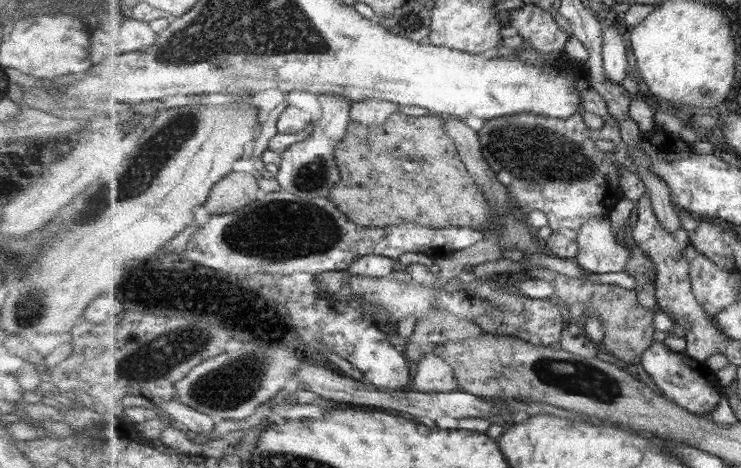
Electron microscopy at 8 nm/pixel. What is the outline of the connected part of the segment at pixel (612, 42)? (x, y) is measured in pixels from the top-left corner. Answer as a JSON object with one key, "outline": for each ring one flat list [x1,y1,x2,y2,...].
{"outline":[[611,25,604,30,602,55,604,60,604,73,615,84,623,84,623,80,627,78,627,70,629,70,629,62,627,62,627,45,630,47,629,37,628,42,625,42,628,36,628,30,622,34,617,32,615,25]]}

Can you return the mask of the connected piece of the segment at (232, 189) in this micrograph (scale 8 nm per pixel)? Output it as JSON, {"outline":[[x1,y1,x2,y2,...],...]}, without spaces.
{"outline":[[230,172,225,180,217,182,202,207,213,215,230,215,263,197,258,175]]}

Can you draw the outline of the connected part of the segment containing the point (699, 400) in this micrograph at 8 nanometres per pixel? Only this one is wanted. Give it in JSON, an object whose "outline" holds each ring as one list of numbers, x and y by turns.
{"outline":[[654,341,654,343,642,354,640,362,648,376,662,390,662,394,681,405,685,410,693,414,707,414,720,406,724,392,717,372,711,370,705,361,699,361,687,355,685,352,673,352,668,347,667,341]]}

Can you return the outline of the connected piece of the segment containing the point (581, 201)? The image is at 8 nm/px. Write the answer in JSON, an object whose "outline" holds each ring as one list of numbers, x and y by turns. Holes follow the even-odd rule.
{"outline":[[579,76,576,80,577,92,580,92,582,105,580,112,569,118,557,118,538,115,532,112,522,112,516,115,497,117,485,122,479,130,481,150,485,160,497,173,499,181,508,187,511,202,515,203,527,215,541,211,549,218,552,233,547,239,547,251,554,257,574,260,578,254,578,236,583,225,589,220,609,215,615,206,625,198,621,190,620,168,628,168,630,172,640,172,640,166,630,155,630,146,622,139,620,122,611,114,605,97,592,86,589,77],[584,112,593,112,605,120,600,129,591,130,581,117],[607,139,616,147,615,151,605,153,595,146,595,140]]}

